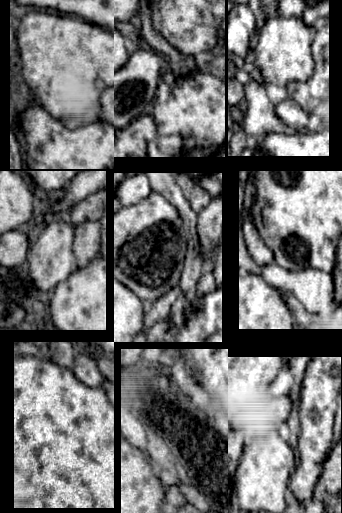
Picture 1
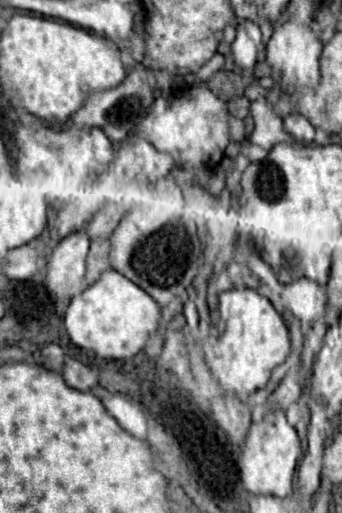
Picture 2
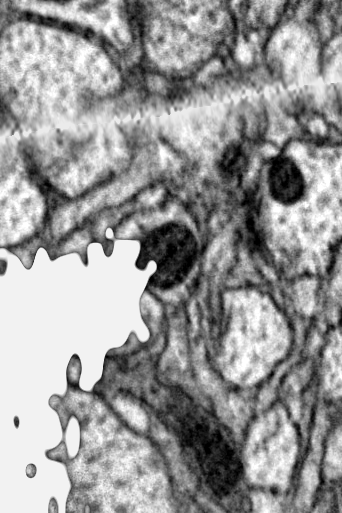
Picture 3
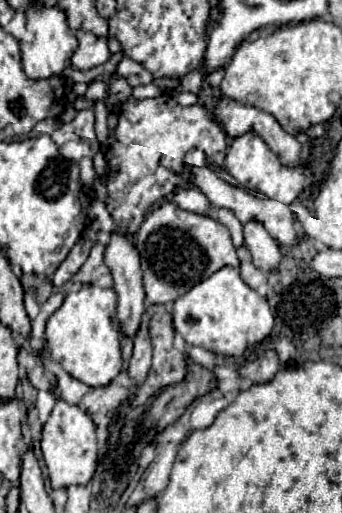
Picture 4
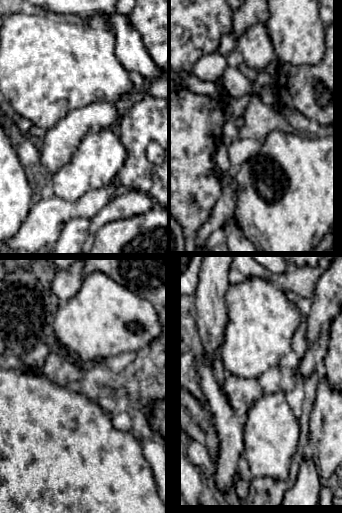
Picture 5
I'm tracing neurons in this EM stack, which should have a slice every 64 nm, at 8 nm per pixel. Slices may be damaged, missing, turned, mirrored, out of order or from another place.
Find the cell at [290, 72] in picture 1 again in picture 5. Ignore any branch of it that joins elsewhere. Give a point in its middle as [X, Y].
[294, 26]

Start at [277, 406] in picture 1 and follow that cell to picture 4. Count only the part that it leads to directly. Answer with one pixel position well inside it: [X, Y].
[40, 379]

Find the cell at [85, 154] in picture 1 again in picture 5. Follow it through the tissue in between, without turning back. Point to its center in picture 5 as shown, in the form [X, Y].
[100, 156]

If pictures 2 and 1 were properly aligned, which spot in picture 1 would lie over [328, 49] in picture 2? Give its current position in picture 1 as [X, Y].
[320, 35]

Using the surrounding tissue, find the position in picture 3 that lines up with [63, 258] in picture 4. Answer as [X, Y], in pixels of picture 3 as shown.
[276, 259]

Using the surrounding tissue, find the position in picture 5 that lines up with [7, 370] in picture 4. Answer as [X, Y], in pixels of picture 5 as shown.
[334, 365]

